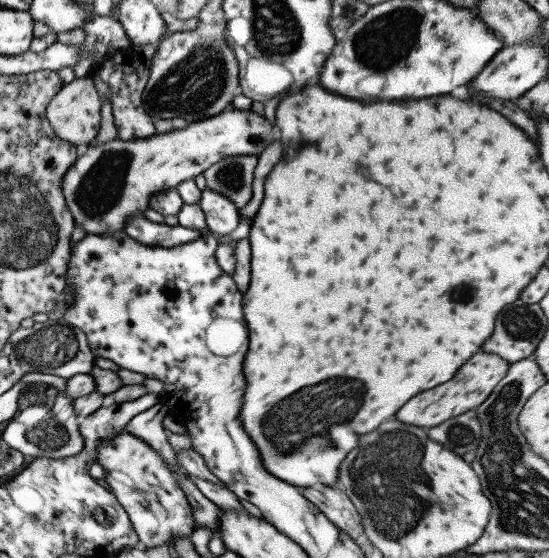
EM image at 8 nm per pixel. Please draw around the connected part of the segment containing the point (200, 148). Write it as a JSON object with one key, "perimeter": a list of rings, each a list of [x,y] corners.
{"perimeter":[[[228,104],[218,115],[204,118],[197,122],[186,123],[184,128],[156,134],[132,141],[120,141],[112,139],[100,145],[85,145],[78,150],[75,163],[66,171],[60,181],[60,192],[66,200],[66,206],[74,224],[79,225],[86,234],[112,235],[114,231],[122,231],[128,216],[142,214],[148,208],[148,198],[152,195],[175,189],[180,182],[192,181],[196,175],[203,173],[212,163],[218,162],[224,157],[234,155],[254,155],[262,153],[266,145],[274,143],[277,139],[277,129],[270,125],[263,115],[252,110],[240,110]]]}

